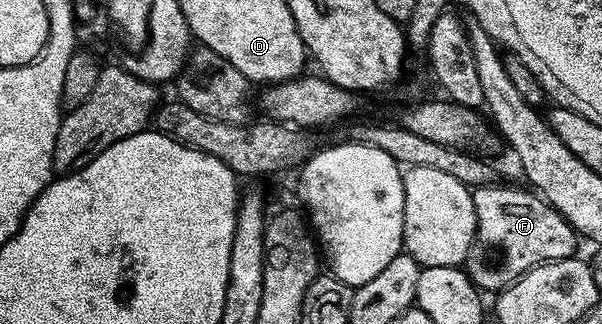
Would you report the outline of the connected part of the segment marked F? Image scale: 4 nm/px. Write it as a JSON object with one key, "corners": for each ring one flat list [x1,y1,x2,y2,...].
{"corners":[[499,185,476,186,471,190,475,209,475,243,467,255,465,269,468,278,483,292,505,290,525,272,529,272,534,266,540,266,543,262,574,258,578,251,575,249,578,248,579,242,581,243,580,235,576,234,575,229,538,194,527,188,518,190,515,186]]}

